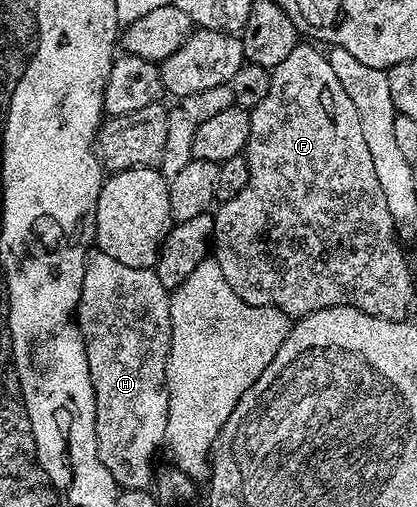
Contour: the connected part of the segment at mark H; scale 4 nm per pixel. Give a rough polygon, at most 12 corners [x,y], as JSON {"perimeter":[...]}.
{"perimeter":[[93,249],[75,321],[98,457],[147,488],[168,416],[169,288]]}

